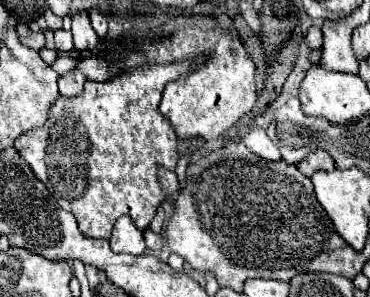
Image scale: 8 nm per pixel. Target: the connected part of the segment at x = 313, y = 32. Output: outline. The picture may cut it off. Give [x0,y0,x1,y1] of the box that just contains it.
[306,26,322,50]

